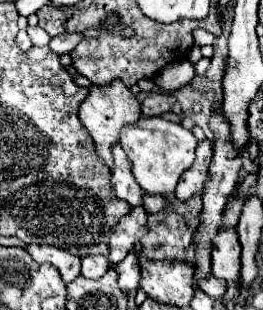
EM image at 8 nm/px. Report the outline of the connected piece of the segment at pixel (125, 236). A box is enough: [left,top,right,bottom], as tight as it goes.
[107,207,147,263]

